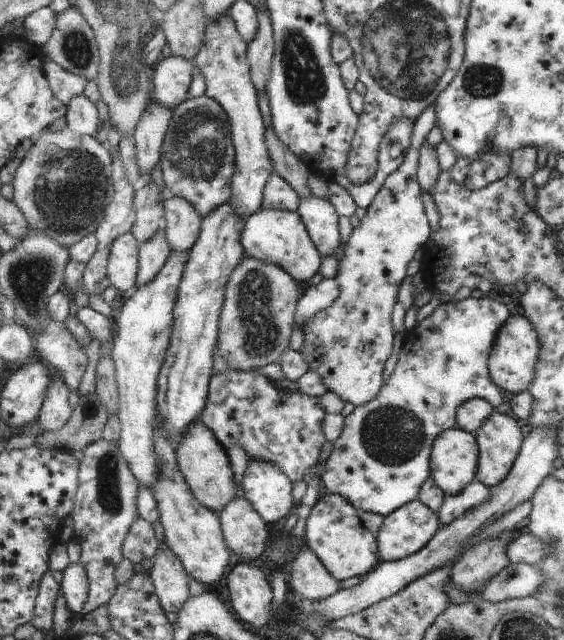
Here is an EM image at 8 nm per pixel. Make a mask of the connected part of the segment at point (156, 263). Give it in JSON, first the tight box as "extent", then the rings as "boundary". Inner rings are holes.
{"extent":[138,230,174,289],"boundary":[[[166,230],[160,231],[154,240],[141,243],[138,289],[152,283],[160,275],[172,253],[174,253],[174,249],[167,239]]]}

